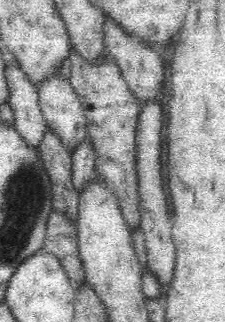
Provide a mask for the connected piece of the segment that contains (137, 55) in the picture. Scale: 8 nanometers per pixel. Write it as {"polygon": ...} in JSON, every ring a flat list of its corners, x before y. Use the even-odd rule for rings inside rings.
{"polygon":[[107,17,104,18,104,33,108,56,119,67,121,76,126,80,135,98,139,99,139,102,143,104,159,101,157,96,163,90,163,82,165,82,165,70,163,69,163,61,159,56,160,54,157,54,151,47,147,47,147,44,124,34,123,30,120,30,119,25,113,23]]}

